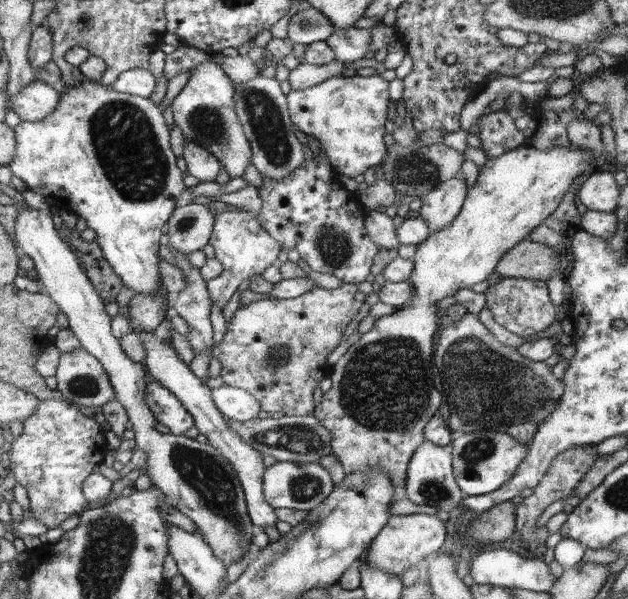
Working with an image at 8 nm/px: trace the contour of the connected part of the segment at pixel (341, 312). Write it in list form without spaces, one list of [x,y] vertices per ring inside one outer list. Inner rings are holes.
[[[342,283],[340,287],[336,289],[314,287],[310,292],[305,292],[298,298],[274,299],[273,297],[269,297],[268,299],[251,301],[249,305],[244,305],[242,308],[238,308],[234,312],[234,316],[228,320],[225,345],[222,348],[213,350],[212,352],[212,356],[218,358],[221,364],[219,377],[223,378],[226,385],[245,390],[252,394],[252,396],[255,396],[256,402],[261,410],[268,412],[271,415],[276,412],[284,412],[284,415],[286,416],[314,416],[314,406],[316,406],[316,404],[314,404],[312,392],[314,392],[314,386],[326,378],[326,356],[328,356],[328,354],[330,354],[330,352],[340,344],[340,338],[342,338],[344,328],[350,324],[350,320],[358,314],[358,310],[360,310],[360,306],[362,306],[362,301],[358,302],[358,300],[354,300],[354,294],[356,294],[356,292],[358,292],[357,284]]]

